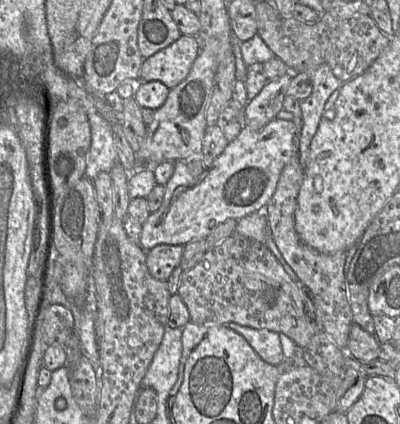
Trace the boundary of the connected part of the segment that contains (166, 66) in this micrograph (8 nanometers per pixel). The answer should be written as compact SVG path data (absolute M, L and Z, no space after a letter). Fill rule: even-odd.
M182 35L143 61L139 79L142 82L159 81L172 89L188 76L200 49L197 36Z

